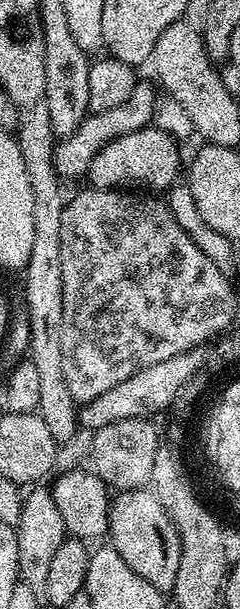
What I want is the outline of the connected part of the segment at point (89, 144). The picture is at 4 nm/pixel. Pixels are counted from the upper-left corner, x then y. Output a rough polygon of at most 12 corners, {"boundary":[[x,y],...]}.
{"boundary":[[138,81],[115,109],[85,115],[57,142],[57,176],[83,180],[106,144],[149,126],[155,82]]}

